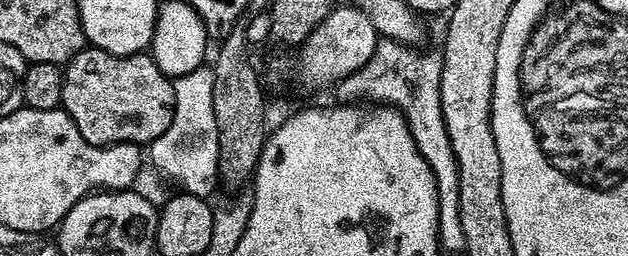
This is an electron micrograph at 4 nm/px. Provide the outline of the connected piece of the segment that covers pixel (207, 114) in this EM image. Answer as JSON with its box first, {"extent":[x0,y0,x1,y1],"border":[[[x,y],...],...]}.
{"extent":[148,66,219,199],"border":[[[201,66],[182,74],[174,83],[176,106],[172,124],[148,146],[148,158],[155,168],[174,180],[185,193],[209,199],[219,183],[219,144],[217,126],[212,108],[214,71]]]}

